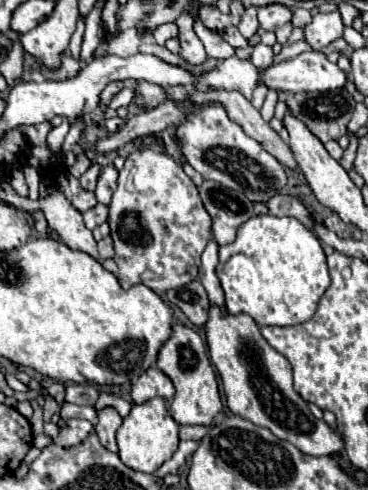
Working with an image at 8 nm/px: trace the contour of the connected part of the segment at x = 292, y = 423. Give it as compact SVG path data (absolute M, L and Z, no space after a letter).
M210 304L204 330L208 354L222 378L226 404L232 414L268 428L276 438L292 442L310 456L328 456L344 450L344 438L324 420L316 420L308 404L294 392L290 362L268 346L258 324L248 314L230 314L226 308Z

